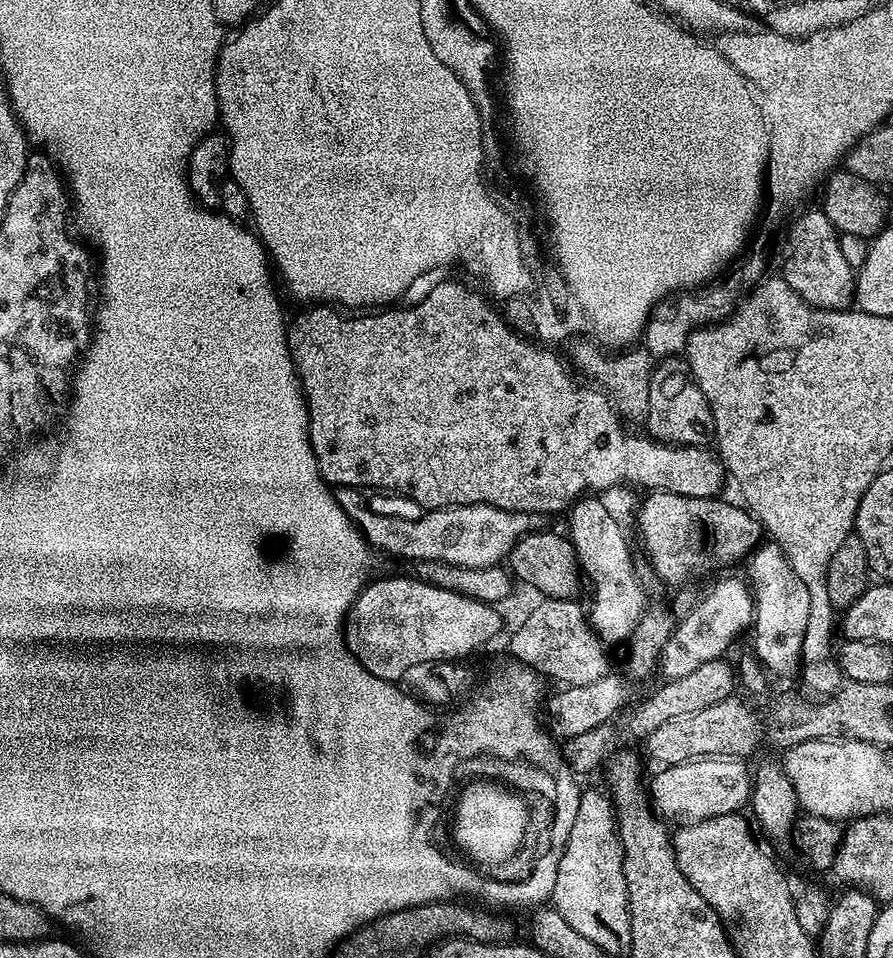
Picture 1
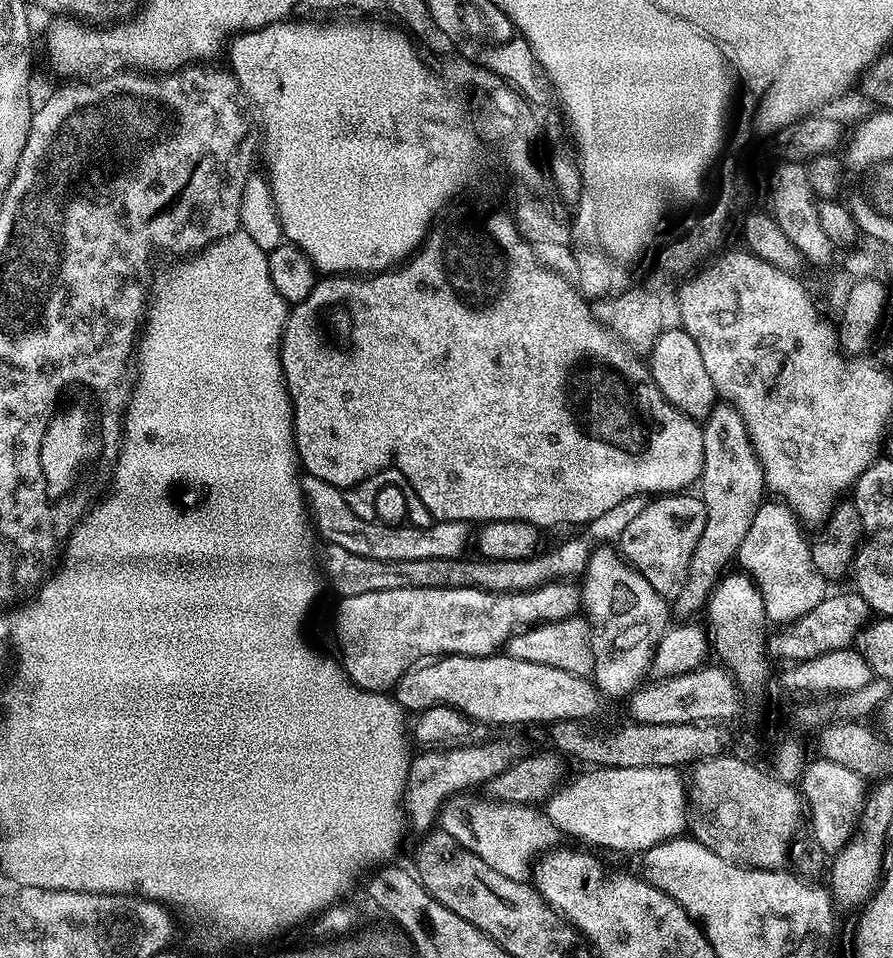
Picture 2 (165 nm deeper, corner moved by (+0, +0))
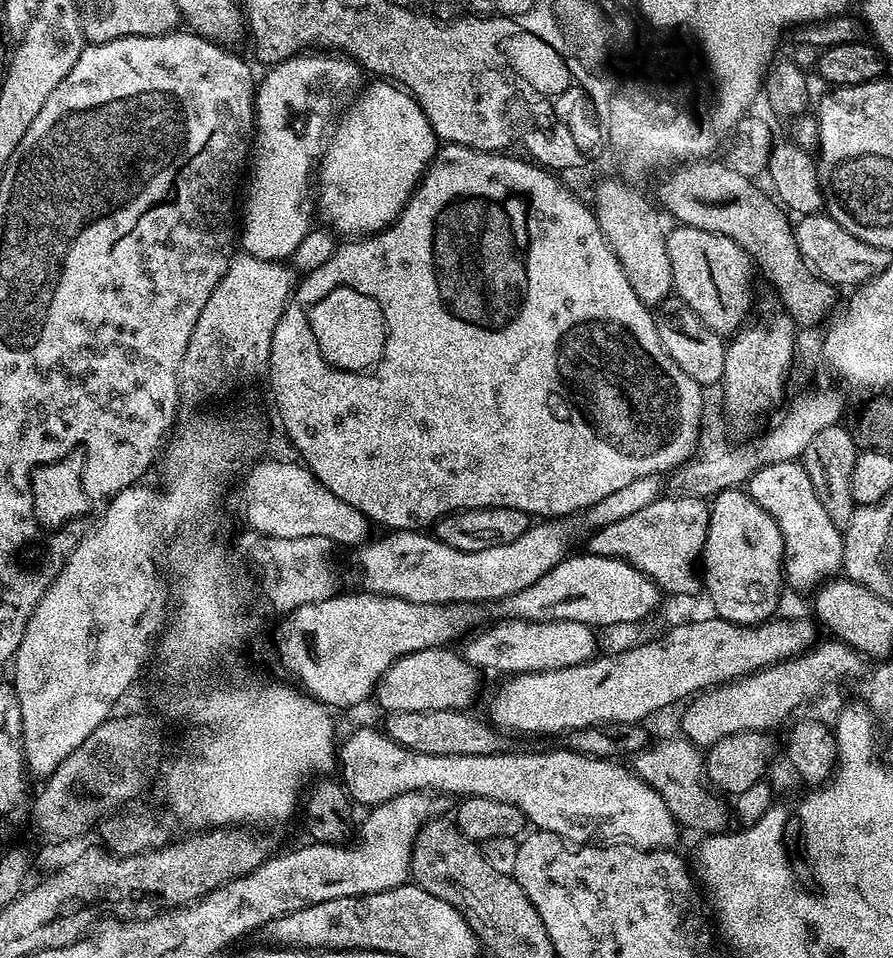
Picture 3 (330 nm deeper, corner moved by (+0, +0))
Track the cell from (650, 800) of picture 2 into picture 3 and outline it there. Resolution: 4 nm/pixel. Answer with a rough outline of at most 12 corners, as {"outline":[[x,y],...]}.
{"outline":[[360,728],[339,745],[355,803],[506,802],[569,842],[668,850],[666,802],[611,759],[431,756]]}

